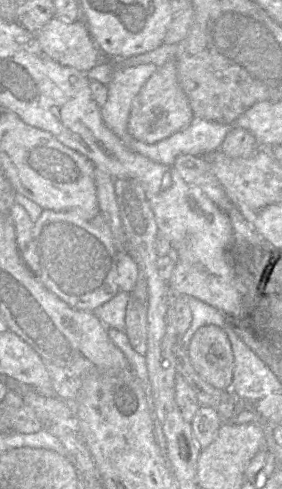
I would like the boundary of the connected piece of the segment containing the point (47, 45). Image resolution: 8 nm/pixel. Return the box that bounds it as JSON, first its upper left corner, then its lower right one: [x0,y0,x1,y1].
[36,19,101,72]

